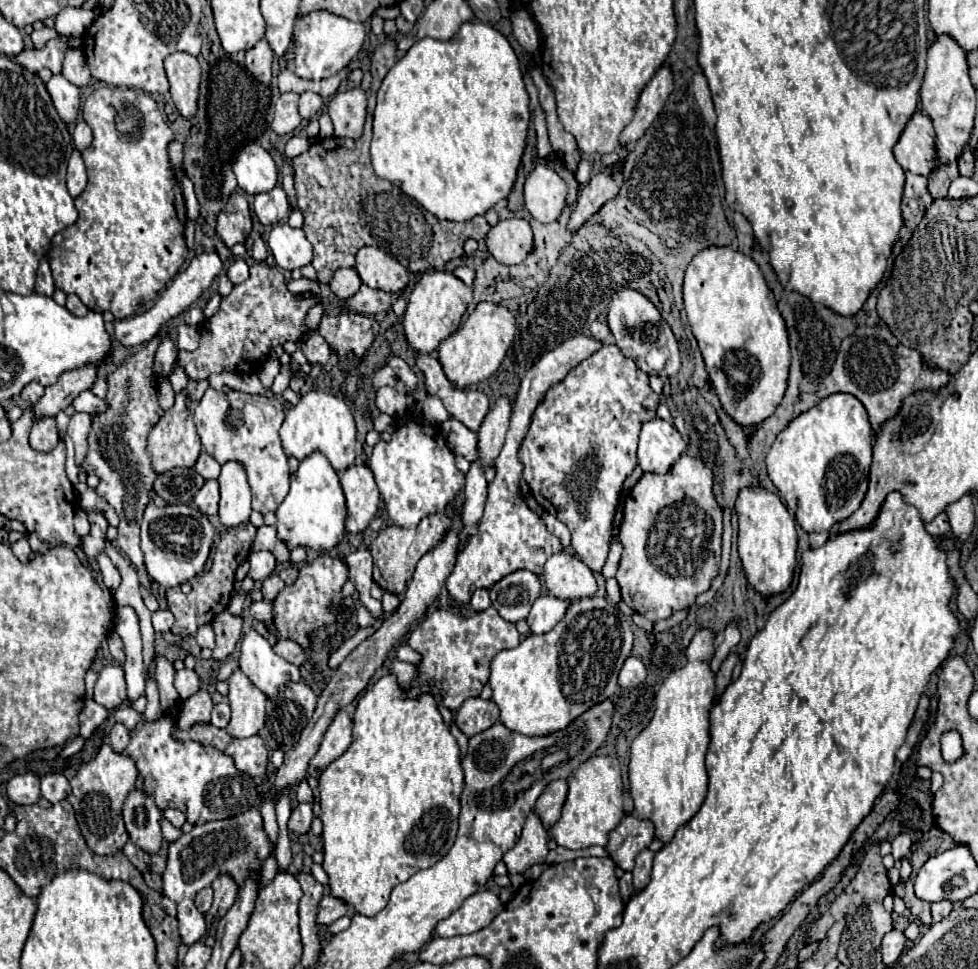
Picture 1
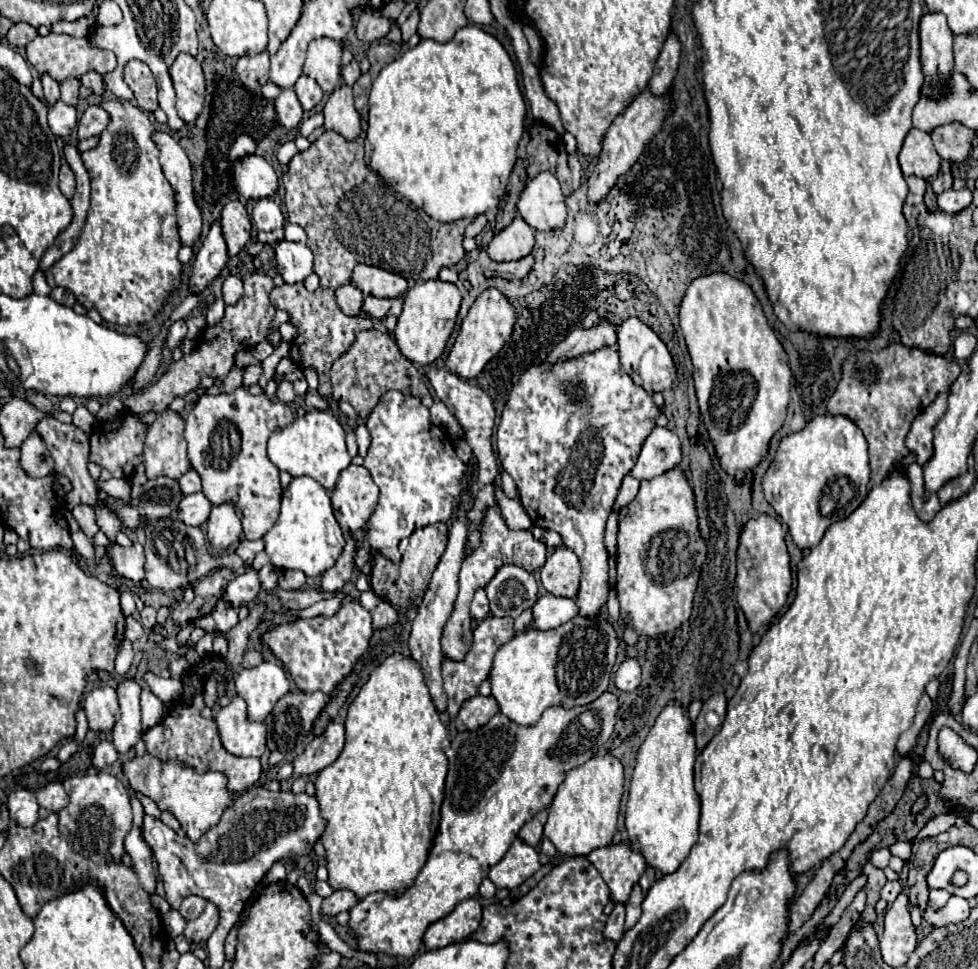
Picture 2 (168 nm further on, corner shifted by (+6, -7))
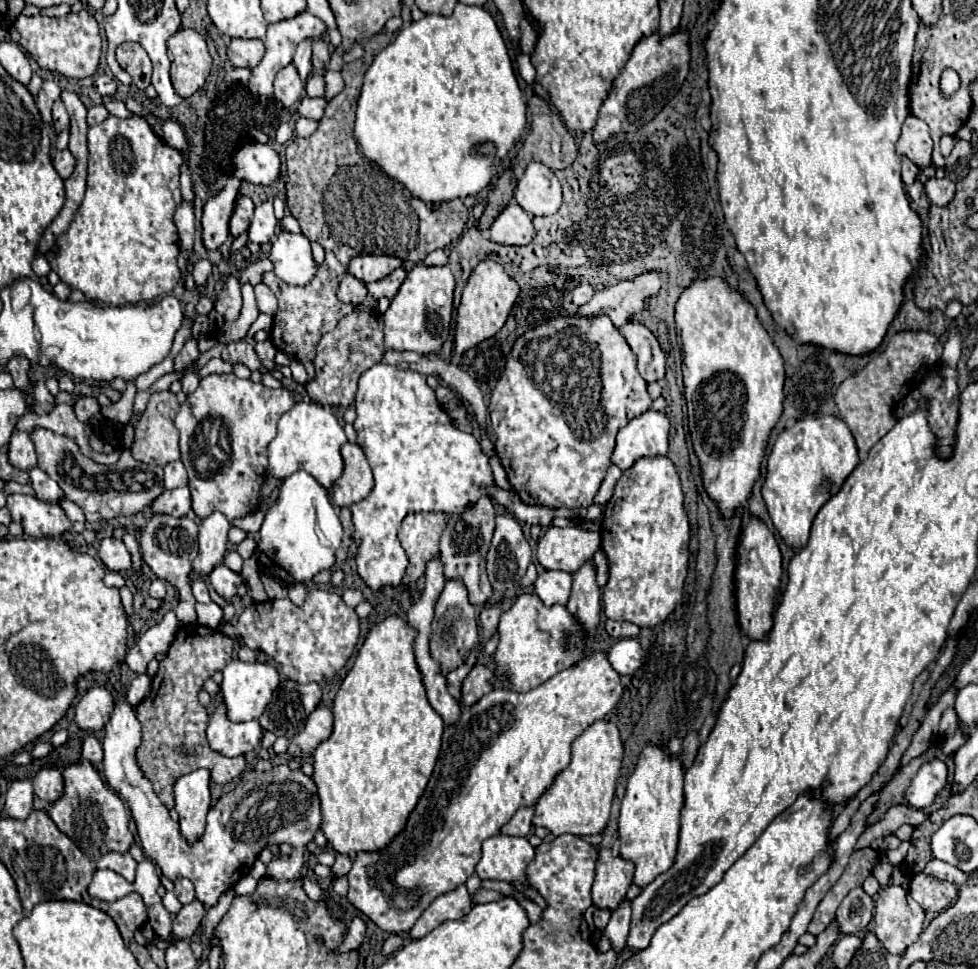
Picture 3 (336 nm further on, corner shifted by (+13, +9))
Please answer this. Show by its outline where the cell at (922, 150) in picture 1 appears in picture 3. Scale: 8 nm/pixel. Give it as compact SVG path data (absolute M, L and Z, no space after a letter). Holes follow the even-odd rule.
M910 114L902 126L902 134L896 142L896 152L910 158L918 168L932 164L932 138L926 128L926 122Z

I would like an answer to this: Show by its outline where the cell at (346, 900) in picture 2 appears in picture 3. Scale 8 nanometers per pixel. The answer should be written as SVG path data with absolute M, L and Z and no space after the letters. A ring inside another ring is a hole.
M338 854L336 856L336 864L332 866L332 882L336 882L342 876L346 876L350 872L350 868L352 868L352 860L348 856Z

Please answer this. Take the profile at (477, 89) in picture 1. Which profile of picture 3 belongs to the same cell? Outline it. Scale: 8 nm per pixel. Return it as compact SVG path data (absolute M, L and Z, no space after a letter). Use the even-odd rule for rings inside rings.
M458 2L452 16L444 18L444 16L436 16L436 14L426 14L422 20L412 22L410 26L402 28L400 34L396 36L396 40L390 42L382 52L376 54L372 66L368 68L368 72L364 76L362 94L358 98L354 136L360 144L362 154L368 160L376 162L388 176L392 176L400 184L404 184L412 196L418 196L420 200L426 200L426 202L448 202L448 200L456 200L456 198L464 200L466 196L476 196L478 192L482 192L490 184L494 174L498 172L496 164L500 164L502 158L510 152L510 148L520 140L524 128L526 128L526 104L522 100L522 92L520 92L518 80L512 70L508 48L498 32L496 22L484 8Z

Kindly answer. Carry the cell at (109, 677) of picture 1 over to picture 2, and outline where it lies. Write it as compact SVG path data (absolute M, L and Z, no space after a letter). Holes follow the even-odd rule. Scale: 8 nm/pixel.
M103 686L85 696L83 710L87 714L89 730L93 732L111 732L117 722L117 692L111 686Z

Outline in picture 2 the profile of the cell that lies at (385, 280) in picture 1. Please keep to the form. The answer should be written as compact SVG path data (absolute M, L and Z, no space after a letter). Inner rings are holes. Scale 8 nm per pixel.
M367 264L355 266L351 282L363 292L363 296L397 298L407 292L407 280L403 276Z

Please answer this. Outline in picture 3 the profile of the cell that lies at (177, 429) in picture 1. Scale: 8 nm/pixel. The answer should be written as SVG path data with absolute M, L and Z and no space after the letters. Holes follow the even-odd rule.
M166 390L166 392L156 392L150 396L148 406L144 410L144 414L140 416L138 424L136 424L136 444L132 448L132 456L138 462L146 462L146 464L158 464L158 466L166 466L168 462L180 460L180 446L178 446L178 430L174 426L174 416L178 412L180 404L176 400L176 396Z

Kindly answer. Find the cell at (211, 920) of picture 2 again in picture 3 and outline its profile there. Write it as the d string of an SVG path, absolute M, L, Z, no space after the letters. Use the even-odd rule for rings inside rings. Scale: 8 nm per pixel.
M194 900L194 902L182 906L182 910L176 914L176 918L172 922L172 932L178 938L190 938L196 932L196 928L200 926L204 914L206 914L206 910L200 900Z

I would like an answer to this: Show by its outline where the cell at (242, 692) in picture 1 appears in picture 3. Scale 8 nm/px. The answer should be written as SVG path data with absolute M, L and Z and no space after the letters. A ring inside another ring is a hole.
M220 700L216 710L210 714L208 724L210 746L226 756L240 756L254 750L262 740L262 728L258 720L232 722L226 714L226 706Z

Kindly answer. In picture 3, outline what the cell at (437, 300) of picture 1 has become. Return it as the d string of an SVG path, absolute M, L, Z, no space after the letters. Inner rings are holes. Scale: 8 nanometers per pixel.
M416 264L398 294L392 298L390 308L384 314L384 342L392 350L412 350L418 354L436 354L450 332L452 320L452 294L454 276L448 266Z

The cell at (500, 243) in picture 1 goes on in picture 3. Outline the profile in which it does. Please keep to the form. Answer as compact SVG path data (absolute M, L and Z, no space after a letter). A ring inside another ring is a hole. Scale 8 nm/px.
M512 200L490 226L490 240L498 244L524 246L534 238L534 226L528 214Z

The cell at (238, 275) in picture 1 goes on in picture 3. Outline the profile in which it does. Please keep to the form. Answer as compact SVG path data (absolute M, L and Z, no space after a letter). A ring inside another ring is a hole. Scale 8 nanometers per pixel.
M228 274L222 292L216 298L216 312L224 320L236 320L240 316L240 308L242 308L242 296L240 296L238 276Z

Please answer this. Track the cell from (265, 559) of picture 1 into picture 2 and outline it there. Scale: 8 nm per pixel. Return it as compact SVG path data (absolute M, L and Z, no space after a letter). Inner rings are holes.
M249 568L245 574L237 576L235 580L231 580L223 592L223 600L227 604L231 604L233 608L245 606L249 602L253 602L257 596L261 594L261 584L259 584L259 574Z

